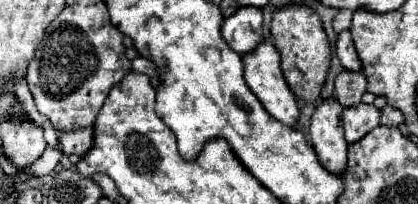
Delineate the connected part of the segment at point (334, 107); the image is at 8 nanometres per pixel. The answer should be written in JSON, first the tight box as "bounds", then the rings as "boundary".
{"bounds":[310,97,348,175],"boundary":[[[334,97],[322,99],[316,107],[310,123],[310,139],[312,147],[324,169],[340,175],[346,167],[346,149],[348,143],[344,139],[344,129],[340,125],[342,105]]]}

